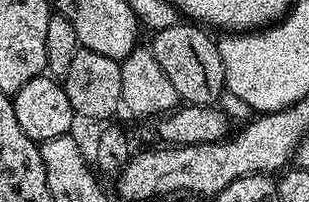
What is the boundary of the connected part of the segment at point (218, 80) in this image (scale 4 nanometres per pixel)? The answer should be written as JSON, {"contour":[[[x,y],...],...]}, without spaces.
{"contour":[[[177,22],[167,29],[155,31],[148,41],[148,47],[160,62],[160,70],[168,74],[168,82],[176,86],[179,101],[186,104],[217,105],[226,87],[224,65],[215,37],[205,27],[194,22]]]}

